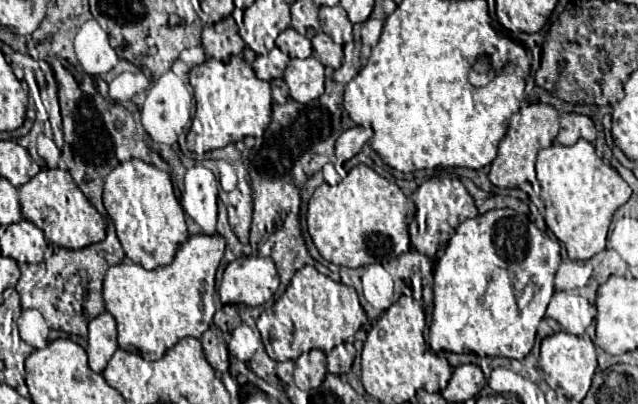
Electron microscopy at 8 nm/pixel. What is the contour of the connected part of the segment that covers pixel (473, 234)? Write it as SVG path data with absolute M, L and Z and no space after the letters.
M493 209L485 215L463 221L434 267L433 313L429 327L431 349L435 353L471 351L481 357L523 359L535 343L537 325L553 297L553 279L559 263L559 241L541 233L535 223L513 209Z

